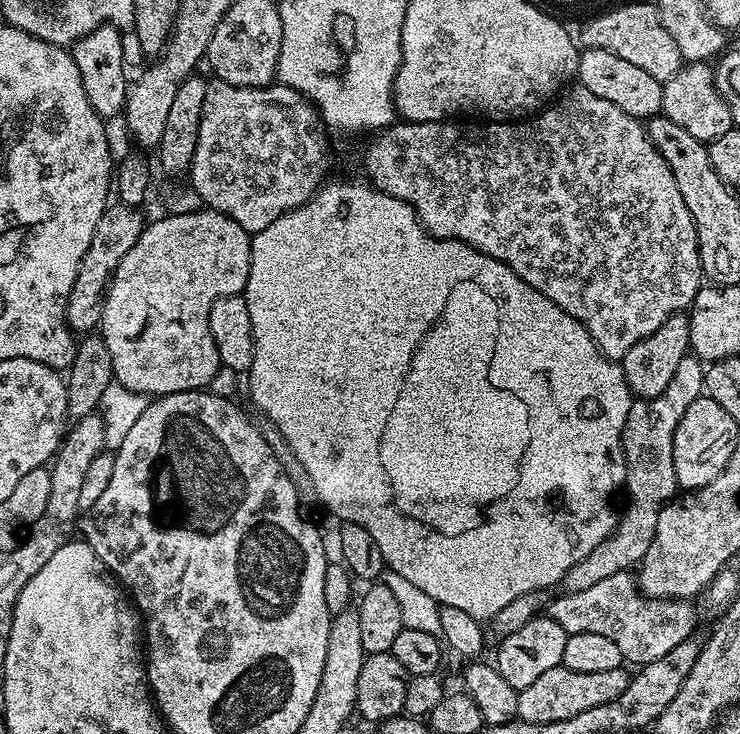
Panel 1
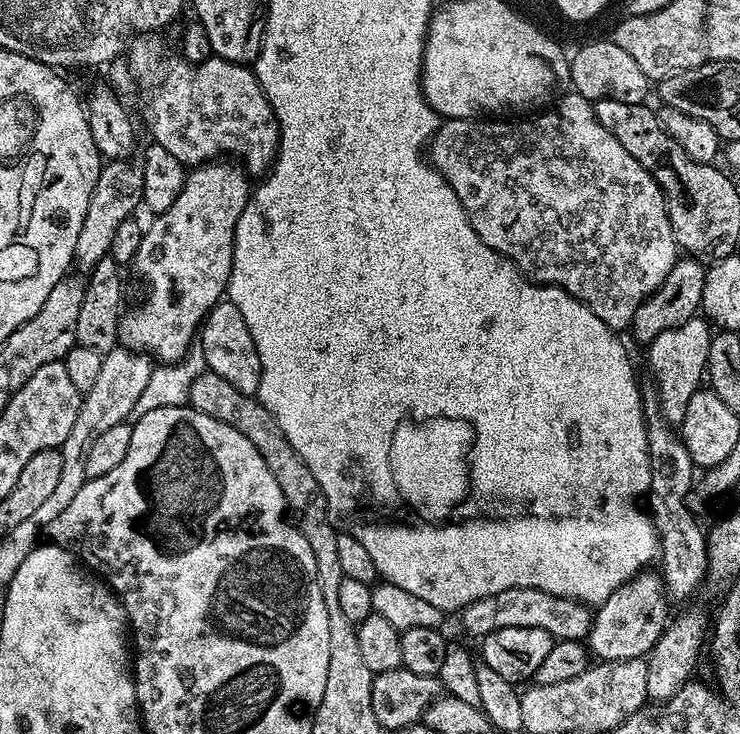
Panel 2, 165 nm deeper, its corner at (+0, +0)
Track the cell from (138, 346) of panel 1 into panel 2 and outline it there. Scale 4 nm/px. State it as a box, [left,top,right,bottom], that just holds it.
[119,162,250,364]

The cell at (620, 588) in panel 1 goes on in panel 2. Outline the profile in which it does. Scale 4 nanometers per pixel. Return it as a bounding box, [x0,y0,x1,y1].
[459,588,593,641]

